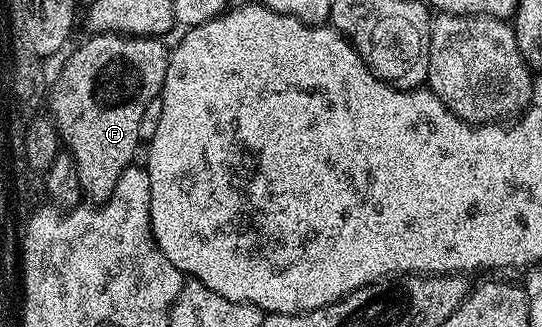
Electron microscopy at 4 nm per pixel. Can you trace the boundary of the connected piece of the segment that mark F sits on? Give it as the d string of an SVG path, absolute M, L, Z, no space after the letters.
M101 32L88 37L80 48L70 49L71 57L64 62L55 85L50 85L49 93L54 97L54 103L49 111L60 141L77 162L77 178L81 178L84 193L95 199L92 201L102 202L113 195L124 170L132 167L133 150L140 142L141 114L145 114L145 106L159 99L162 93L169 48L163 45L162 39L153 36Z

